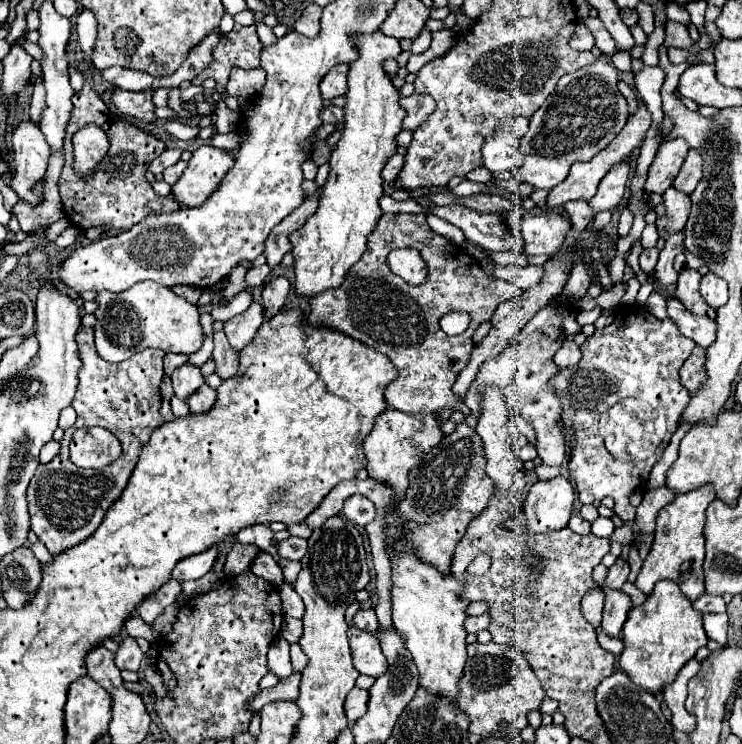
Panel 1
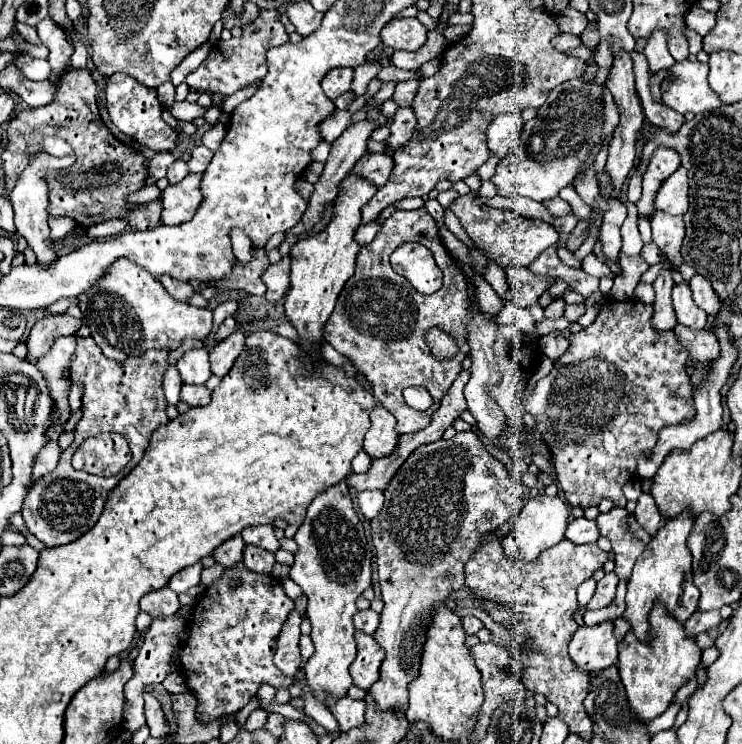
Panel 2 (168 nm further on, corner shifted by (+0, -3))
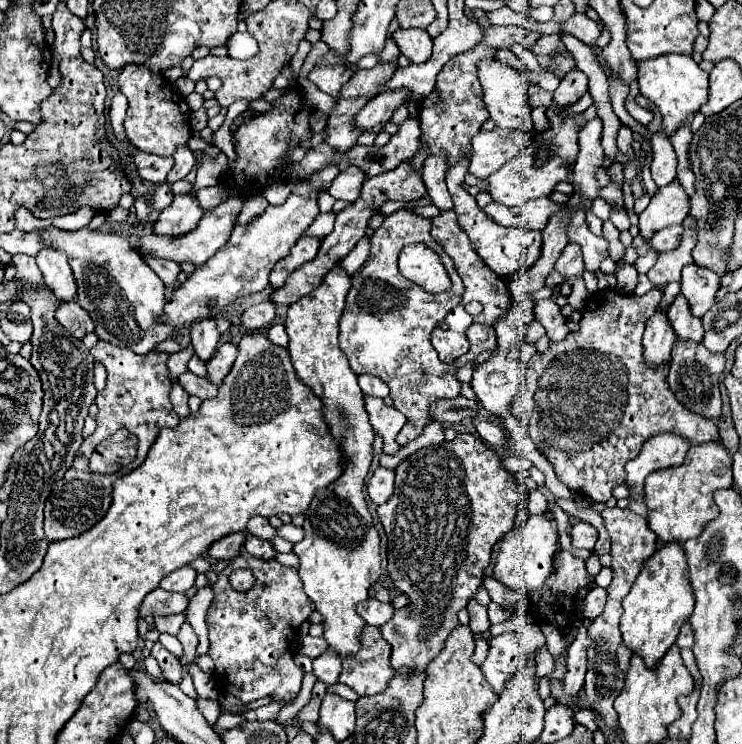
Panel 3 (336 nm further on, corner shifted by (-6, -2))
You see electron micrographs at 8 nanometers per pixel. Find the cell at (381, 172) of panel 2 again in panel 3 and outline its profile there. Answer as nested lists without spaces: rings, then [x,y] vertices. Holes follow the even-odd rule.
[[[351,165],[347,171],[341,171],[341,173],[337,175],[337,179],[333,181],[329,193],[331,193],[335,199],[357,201],[359,191],[361,191],[361,185],[363,185],[361,169],[355,167],[355,165]]]

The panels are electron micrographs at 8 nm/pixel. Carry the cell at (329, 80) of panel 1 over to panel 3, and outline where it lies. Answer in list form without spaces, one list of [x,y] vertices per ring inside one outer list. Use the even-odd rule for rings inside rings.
[[[317,65],[309,71],[307,79],[311,83],[315,83],[321,91],[325,91],[331,97],[337,97],[337,91],[341,91],[341,85],[347,83],[353,77],[353,69],[345,67],[345,65]]]

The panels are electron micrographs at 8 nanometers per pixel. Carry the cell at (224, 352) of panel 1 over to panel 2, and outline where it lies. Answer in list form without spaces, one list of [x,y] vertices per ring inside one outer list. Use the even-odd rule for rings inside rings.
[[[234,316],[227,317],[223,321],[223,324],[219,326],[219,330],[217,330],[217,340],[225,340],[229,334],[232,334],[238,329],[238,325],[239,324]]]

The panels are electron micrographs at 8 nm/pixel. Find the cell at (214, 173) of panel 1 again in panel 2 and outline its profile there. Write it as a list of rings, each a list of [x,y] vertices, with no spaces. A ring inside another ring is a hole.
[[[187,174],[179,184],[167,186],[163,190],[163,194],[161,194],[161,200],[163,200],[161,220],[163,220],[163,224],[175,226],[195,214],[195,210],[203,202],[201,178],[203,178],[201,174]]]

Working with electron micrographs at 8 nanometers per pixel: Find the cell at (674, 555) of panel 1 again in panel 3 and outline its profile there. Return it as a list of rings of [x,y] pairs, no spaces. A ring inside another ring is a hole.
[[[663,547],[649,559],[649,563],[645,563],[645,567],[639,573],[637,581],[633,583],[631,591],[623,599],[623,615],[621,615],[623,643],[625,643],[625,647],[631,649],[631,653],[635,653],[639,657],[643,655],[643,663],[649,669],[655,669],[655,665],[661,661],[661,657],[675,643],[681,625],[689,619],[691,613],[693,613],[693,593],[689,591],[689,583],[685,583],[685,553],[683,553],[683,547]]]

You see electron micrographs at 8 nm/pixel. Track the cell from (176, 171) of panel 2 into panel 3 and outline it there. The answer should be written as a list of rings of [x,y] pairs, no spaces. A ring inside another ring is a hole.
[[[179,145],[173,153],[173,159],[175,159],[175,165],[173,169],[169,171],[167,175],[167,183],[173,183],[173,181],[179,181],[179,179],[185,179],[187,173],[193,169],[195,165],[195,157],[191,153],[191,149],[187,145]]]

